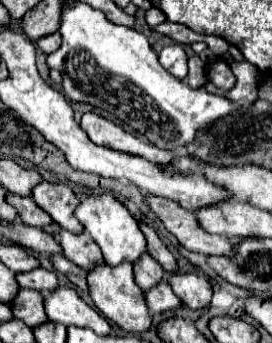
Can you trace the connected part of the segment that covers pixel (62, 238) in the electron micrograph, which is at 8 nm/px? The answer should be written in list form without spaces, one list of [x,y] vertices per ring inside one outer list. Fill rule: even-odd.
[[[60,230],[58,232],[58,242],[62,244],[62,254],[78,264],[84,270],[94,268],[94,264],[102,262],[102,254],[98,244],[92,240],[92,236],[88,232],[84,234],[72,234],[68,230]]]

